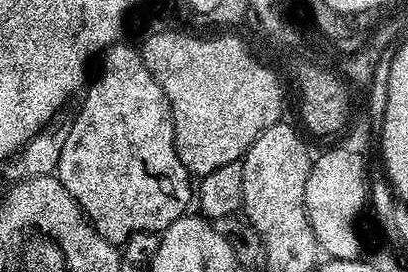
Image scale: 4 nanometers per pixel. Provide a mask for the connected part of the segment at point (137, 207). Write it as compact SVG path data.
M118 40L100 55L101 71L97 74L97 79L88 83L87 89L84 91L85 99L81 102L81 111L77 114L77 119L72 119L69 127L69 135L67 136L67 144L63 144L63 152L59 156L59 164L55 171L55 177L61 181L63 188L67 188L67 192L81 206L85 217L89 219L89 223L99 232L99 236L103 236L103 240L114 244L123 244L135 232L143 232L151 230L154 232L163 232L175 220L179 220L188 210L188 206L195 198L195 186L191 181L191 175L187 168L183 168L183 164L177 155L175 148L175 140L173 139L173 117L169 111L169 102L163 96L163 88L159 88L159 84L155 84L155 76L151 76L151 72L147 72L147 68L141 59L141 51L136 45L128 46L125 40Z

